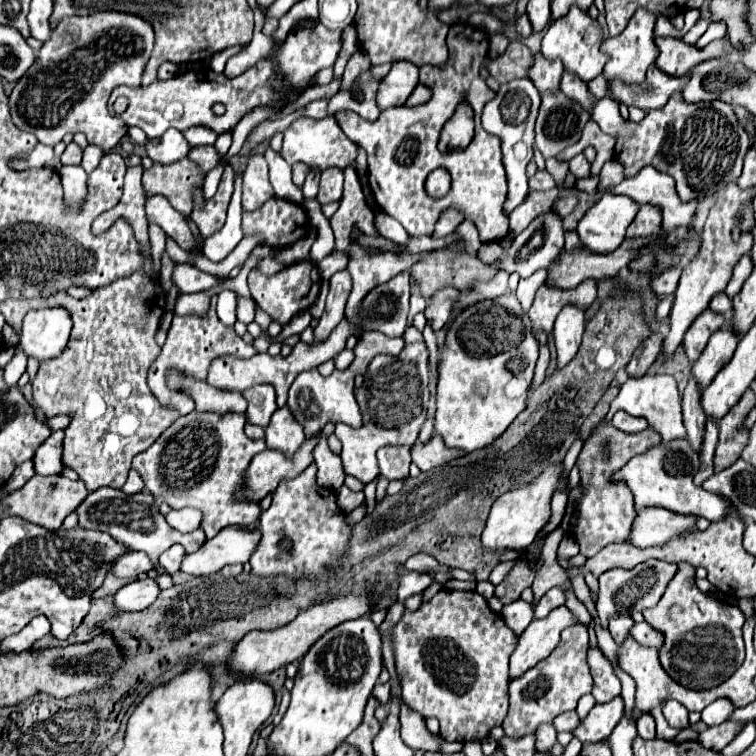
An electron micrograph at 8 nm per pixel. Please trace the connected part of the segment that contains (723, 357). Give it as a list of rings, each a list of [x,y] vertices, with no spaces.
[[[727,324],[711,336],[707,348],[693,364],[693,378],[697,378],[697,386],[701,386],[701,390],[709,386],[711,380],[717,376],[717,372],[731,360],[735,346],[737,336],[733,336],[733,330]]]

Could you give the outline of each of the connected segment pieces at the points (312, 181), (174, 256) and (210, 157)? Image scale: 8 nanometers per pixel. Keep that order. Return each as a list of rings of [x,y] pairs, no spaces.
[[[317,168],[309,170],[309,173],[302,186],[303,197],[305,198],[316,198],[319,190],[319,181],[321,178],[321,171]]]
[[[168,236],[166,238],[166,251],[174,262],[183,262],[194,265],[187,252],[181,249],[178,244],[175,244],[173,238]]]
[[[195,146],[195,148],[191,148],[187,158],[191,158],[205,174],[209,170],[213,170],[215,166],[223,164],[223,160],[225,160],[225,156],[221,156],[215,146]]]

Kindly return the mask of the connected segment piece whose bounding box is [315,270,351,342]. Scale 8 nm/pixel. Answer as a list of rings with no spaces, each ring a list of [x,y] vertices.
[[[341,270],[331,276],[331,290],[327,296],[325,312],[315,328],[315,342],[327,338],[329,332],[341,322],[341,318],[345,314],[345,302],[349,298],[349,290],[351,290],[351,278],[349,278],[347,270]]]

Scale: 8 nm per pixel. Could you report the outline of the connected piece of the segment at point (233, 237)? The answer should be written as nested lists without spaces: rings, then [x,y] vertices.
[[[242,174],[235,176],[233,198],[231,198],[231,204],[229,204],[225,226],[219,232],[215,232],[211,238],[205,240],[203,254],[211,262],[219,263],[221,260],[225,260],[227,254],[231,254],[243,238],[243,230],[241,230],[242,179]]]

